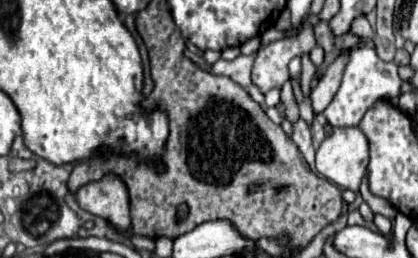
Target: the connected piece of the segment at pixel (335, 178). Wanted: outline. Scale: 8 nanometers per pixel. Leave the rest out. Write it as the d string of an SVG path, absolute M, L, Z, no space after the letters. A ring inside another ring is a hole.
M336 127L316 151L316 169L340 189L358 191L368 165L368 139L358 127Z

